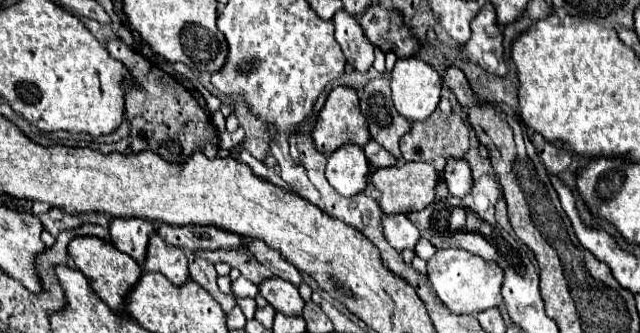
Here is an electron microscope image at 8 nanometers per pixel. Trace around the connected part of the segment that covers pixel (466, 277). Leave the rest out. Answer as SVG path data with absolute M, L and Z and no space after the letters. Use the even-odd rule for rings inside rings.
M448 248L436 252L428 260L428 280L434 286L434 292L442 300L442 304L454 314L478 314L502 302L502 270L462 248Z

